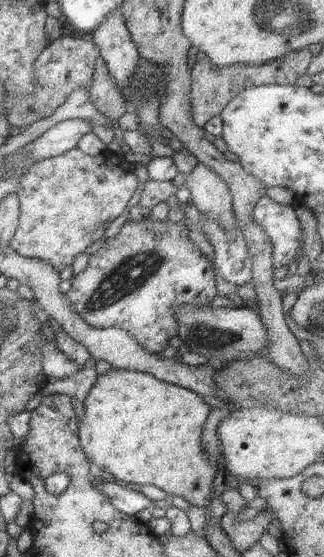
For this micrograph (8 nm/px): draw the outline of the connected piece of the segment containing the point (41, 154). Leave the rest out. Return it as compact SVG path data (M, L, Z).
M76 119L59 122L50 130L41 133L33 144L29 144L29 151L31 151L29 159L37 163L65 154L65 152L77 148L79 140L92 130L93 126L87 120Z

